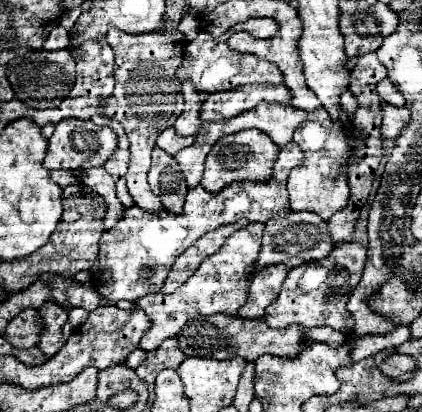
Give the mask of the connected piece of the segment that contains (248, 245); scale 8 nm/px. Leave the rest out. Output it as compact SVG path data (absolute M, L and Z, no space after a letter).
M250 222L246 228L232 234L224 242L220 252L206 258L200 264L200 268L176 292L172 292L172 294L148 294L148 296L136 300L134 306L144 310L146 316L152 320L152 328L140 340L140 348L148 350L148 352L156 350L162 344L162 340L180 334L180 330L184 328L184 324L190 318L210 316L216 312L236 316L236 310L246 302L246 296L248 296L248 286L250 286L248 270L250 270L252 262L256 262L256 258L258 258L260 242L262 242L262 230L264 230L264 224Z

